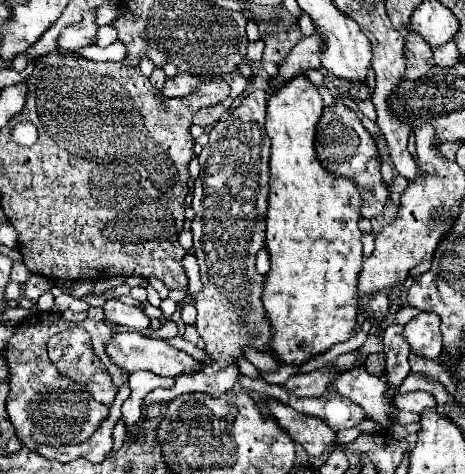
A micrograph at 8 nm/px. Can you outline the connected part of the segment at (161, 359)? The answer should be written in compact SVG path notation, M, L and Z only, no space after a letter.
M117 332L117 334L113 334L113 338L107 344L107 354L111 356L111 360L119 368L127 370L129 374L137 372L137 370L149 370L149 372L159 374L159 376L177 378L181 374L195 374L195 372L203 370L203 364L199 360L195 360L193 356L185 354L183 350L173 348L171 344L167 344L163 340L151 340L151 338L143 336L141 332Z

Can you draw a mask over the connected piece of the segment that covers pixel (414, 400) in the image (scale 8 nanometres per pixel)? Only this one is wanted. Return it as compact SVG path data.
M409 392L409 394L395 394L395 406L399 410L409 412L425 412L427 408L435 408L435 396L429 392Z

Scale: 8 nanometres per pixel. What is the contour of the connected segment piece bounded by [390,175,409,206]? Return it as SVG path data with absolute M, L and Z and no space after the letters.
M397 175L397 177L395 178L395 180L391 186L391 189L390 189L390 197L392 199L392 196L395 196L393 198L393 201L396 206L400 205L399 196L401 196L403 194L403 192L405 191L405 188L407 188L407 186L408 186L408 184L409 184L409 181L401 175Z

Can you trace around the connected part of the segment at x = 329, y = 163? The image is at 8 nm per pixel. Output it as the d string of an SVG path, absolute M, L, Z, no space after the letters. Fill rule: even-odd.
M337 102L335 106L329 106L323 110L323 116L317 124L317 140L315 140L315 148L319 154L319 160L323 162L323 166L327 170L331 170L337 176L345 176L349 178L361 192L363 196L363 210L361 214L367 220L373 220L385 206L387 198L389 198L389 190L381 180L381 172L379 172L379 152L375 146L375 140L371 138L371 134L363 128L359 116L347 108L345 104Z

